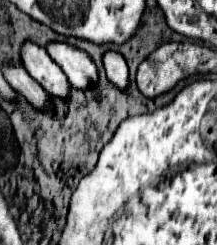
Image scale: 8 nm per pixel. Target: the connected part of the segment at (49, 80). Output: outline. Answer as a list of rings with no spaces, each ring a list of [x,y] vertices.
[[[30,41],[22,47],[22,61],[32,79],[36,79],[46,93],[54,97],[70,97],[70,83],[66,81],[64,71],[52,61],[52,57],[38,45]]]

